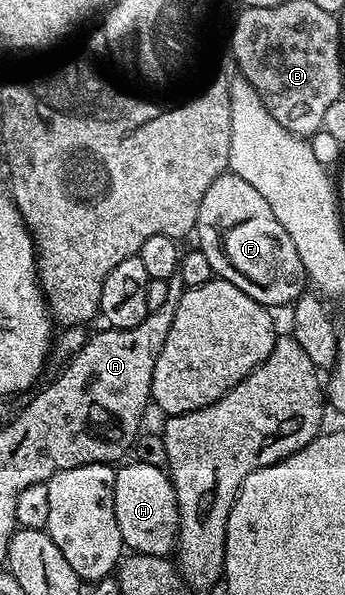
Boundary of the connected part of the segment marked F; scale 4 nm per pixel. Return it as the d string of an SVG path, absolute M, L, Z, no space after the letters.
M232 171L222 173L219 179L215 179L215 183L211 183L211 187L207 187L207 195L203 195L203 203L199 203L196 237L196 244L203 255L207 255L214 274L222 281L235 283L239 291L251 295L251 299L259 304L266 307L289 307L306 292L305 268L299 259L299 251L295 251L295 243L291 243L291 235L283 231L283 223L275 219L275 211L271 211L267 199L263 199L263 195L259 195L259 191L255 191L247 179L239 179Z

